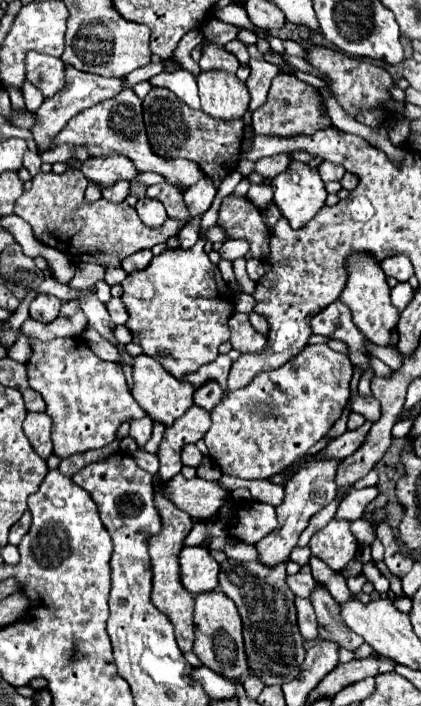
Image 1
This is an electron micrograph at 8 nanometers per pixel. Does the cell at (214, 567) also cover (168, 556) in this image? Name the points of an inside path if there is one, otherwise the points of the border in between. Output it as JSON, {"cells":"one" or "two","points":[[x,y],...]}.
{"cells":"two","points":[[185,547],[183,549],[183,552],[180,554],[179,559],[180,576],[183,578],[184,588],[187,588],[188,592],[191,592],[195,597]]}

